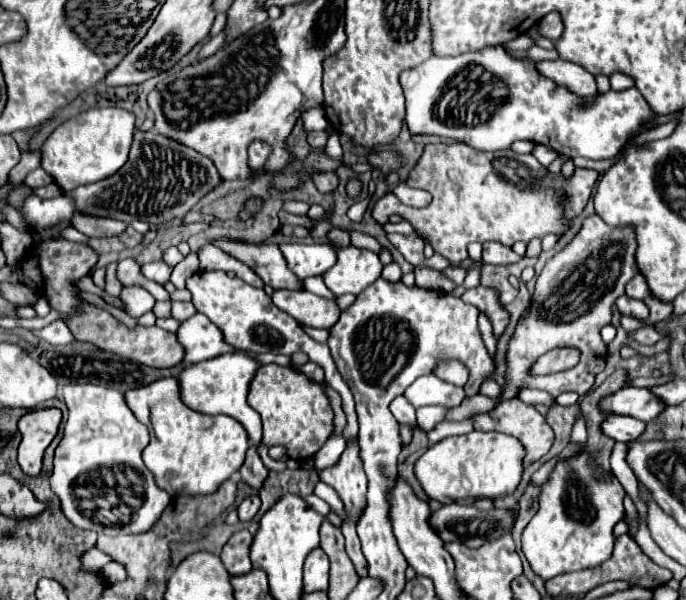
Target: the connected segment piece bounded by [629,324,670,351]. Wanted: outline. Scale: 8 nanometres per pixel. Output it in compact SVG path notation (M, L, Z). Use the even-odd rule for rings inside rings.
M646 324L639 330L629 332L632 339L637 341L641 345L654 345L659 340L666 340L666 351L668 349L670 340L667 334L659 334L652 324Z

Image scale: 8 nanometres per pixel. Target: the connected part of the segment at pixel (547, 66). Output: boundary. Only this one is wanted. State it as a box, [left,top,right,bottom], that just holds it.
[537,60,597,96]

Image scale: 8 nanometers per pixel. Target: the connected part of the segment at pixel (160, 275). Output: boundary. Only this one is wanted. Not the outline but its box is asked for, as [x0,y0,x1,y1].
[141,262,171,284]

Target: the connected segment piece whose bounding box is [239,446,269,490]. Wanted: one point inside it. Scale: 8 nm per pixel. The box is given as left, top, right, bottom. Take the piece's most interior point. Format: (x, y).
(253, 472)

